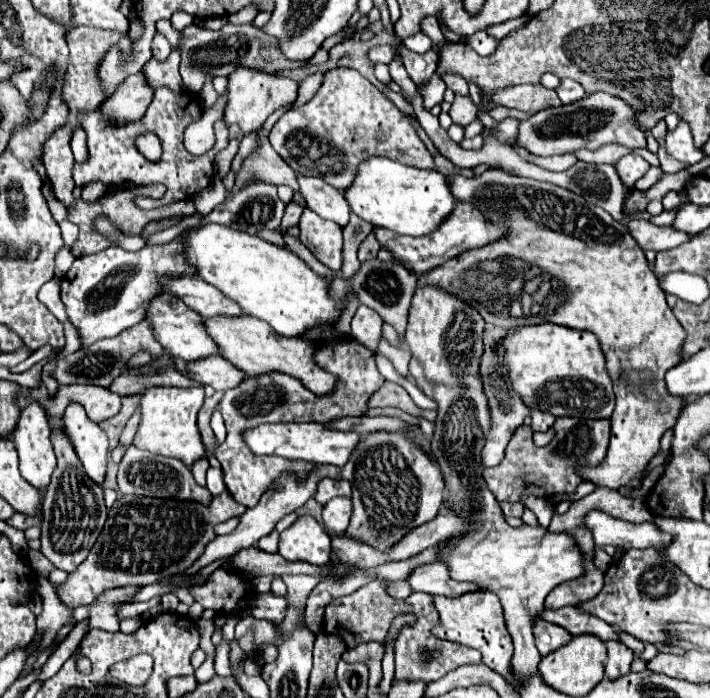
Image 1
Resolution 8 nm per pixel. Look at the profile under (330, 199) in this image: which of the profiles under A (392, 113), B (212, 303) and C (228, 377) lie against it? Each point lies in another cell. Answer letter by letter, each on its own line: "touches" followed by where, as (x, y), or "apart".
A: touches (323, 181)
B: apart
C: apart

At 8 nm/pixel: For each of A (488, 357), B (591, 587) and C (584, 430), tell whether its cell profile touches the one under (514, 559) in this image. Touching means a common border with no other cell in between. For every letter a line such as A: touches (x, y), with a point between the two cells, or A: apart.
A: touches (484, 398)
B: touches (565, 582)
C: touches (488, 487)

